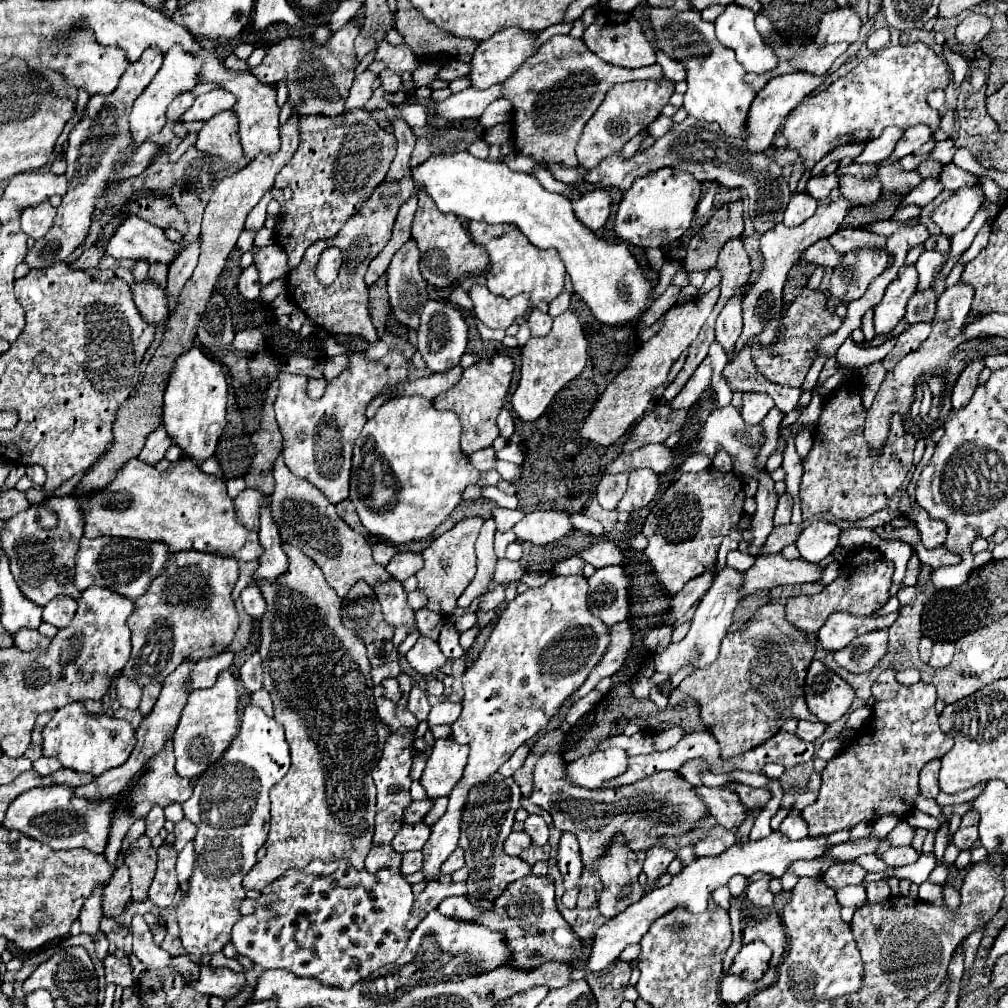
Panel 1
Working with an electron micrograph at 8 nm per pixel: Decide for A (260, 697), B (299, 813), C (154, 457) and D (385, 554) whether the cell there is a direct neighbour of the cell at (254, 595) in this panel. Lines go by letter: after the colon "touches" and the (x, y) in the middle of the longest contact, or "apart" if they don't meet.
A: apart
B: touches (263, 599)
C: apart
D: apart

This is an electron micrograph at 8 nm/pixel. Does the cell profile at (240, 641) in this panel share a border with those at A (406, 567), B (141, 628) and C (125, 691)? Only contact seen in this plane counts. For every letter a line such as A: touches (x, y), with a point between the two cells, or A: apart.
A: apart
B: touches (235, 631)
C: apart

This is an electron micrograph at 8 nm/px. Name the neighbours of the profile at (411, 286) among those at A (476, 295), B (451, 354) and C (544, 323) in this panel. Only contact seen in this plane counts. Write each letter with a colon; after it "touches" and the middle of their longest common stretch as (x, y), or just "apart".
A: apart
B: touches (420, 313)
C: apart

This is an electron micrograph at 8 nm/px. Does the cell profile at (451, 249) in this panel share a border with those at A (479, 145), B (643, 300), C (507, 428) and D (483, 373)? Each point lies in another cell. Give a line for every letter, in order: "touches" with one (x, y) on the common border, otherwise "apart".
A: apart
B: touches (435, 202)
C: apart
D: apart

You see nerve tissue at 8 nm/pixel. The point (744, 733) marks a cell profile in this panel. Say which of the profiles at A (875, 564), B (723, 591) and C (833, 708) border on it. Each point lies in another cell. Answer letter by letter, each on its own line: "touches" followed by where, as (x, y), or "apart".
A: touches (793, 625)
B: touches (717, 656)
C: touches (803, 689)

